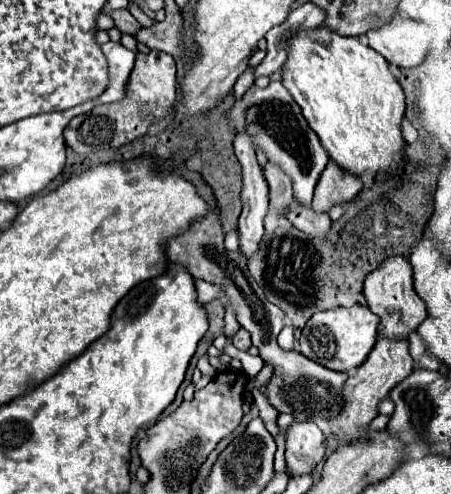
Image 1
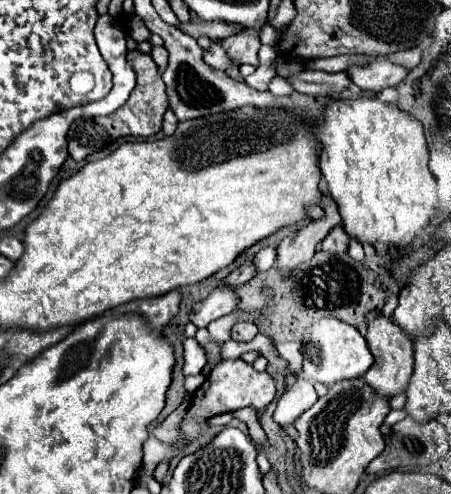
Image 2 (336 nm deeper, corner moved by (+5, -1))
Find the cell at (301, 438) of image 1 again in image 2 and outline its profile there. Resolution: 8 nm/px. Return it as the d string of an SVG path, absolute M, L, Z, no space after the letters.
M296 376L296 382L282 394L278 400L276 412L274 412L274 422L278 426L288 426L294 424L314 402L318 400L318 394L310 382L304 378Z

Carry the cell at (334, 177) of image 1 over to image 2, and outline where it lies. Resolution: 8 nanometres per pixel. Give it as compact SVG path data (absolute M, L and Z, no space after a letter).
M324 194L326 202L322 202L324 216L318 220L310 220L308 224L294 230L290 236L286 236L278 246L278 266L280 270L294 270L296 266L302 266L312 258L316 252L316 246L324 240L324 236L342 222L336 202Z

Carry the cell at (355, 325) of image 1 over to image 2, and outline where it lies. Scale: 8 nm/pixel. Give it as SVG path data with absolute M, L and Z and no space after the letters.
M322 318L312 322L312 326L302 336L302 356L306 378L310 382L322 382L326 386L332 386L340 380L364 376L366 370L374 364L374 356L368 350L366 338L358 332L358 328L338 318Z

